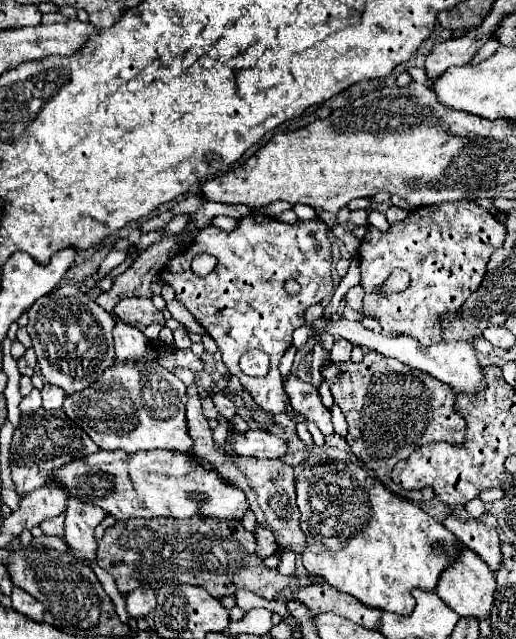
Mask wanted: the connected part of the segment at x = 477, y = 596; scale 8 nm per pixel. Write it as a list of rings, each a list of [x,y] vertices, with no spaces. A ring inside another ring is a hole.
[[[462,547],[460,555],[450,563],[448,569],[442,571],[436,593],[458,615],[476,615],[478,619],[482,619],[492,607],[494,589],[496,589],[494,571],[484,563],[484,559],[478,557],[478,553],[474,553],[470,547]]]

